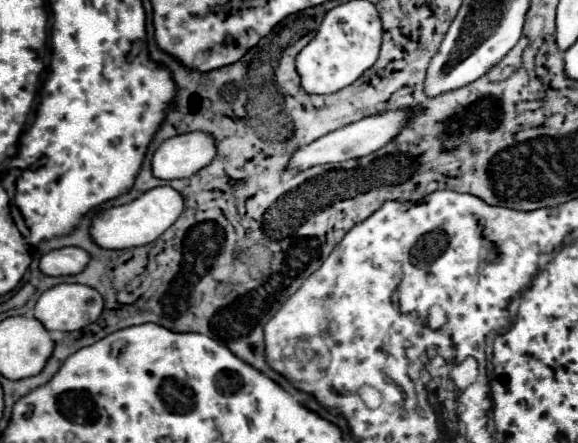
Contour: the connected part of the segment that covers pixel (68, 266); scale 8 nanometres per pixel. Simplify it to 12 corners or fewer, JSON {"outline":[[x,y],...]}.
{"outline":[[80,247],[50,251],[40,259],[46,275],[76,275],[90,263]]}

